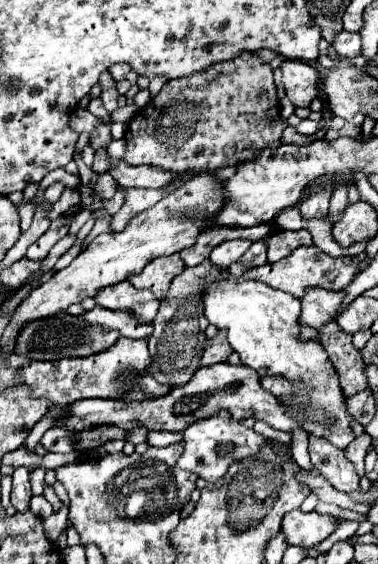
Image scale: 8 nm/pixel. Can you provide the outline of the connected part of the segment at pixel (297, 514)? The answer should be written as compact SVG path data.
M300 509L290 511L282 519L282 531L288 537L290 545L300 547L314 547L324 541L334 531L334 517L332 515L318 515L316 511L304 513Z

